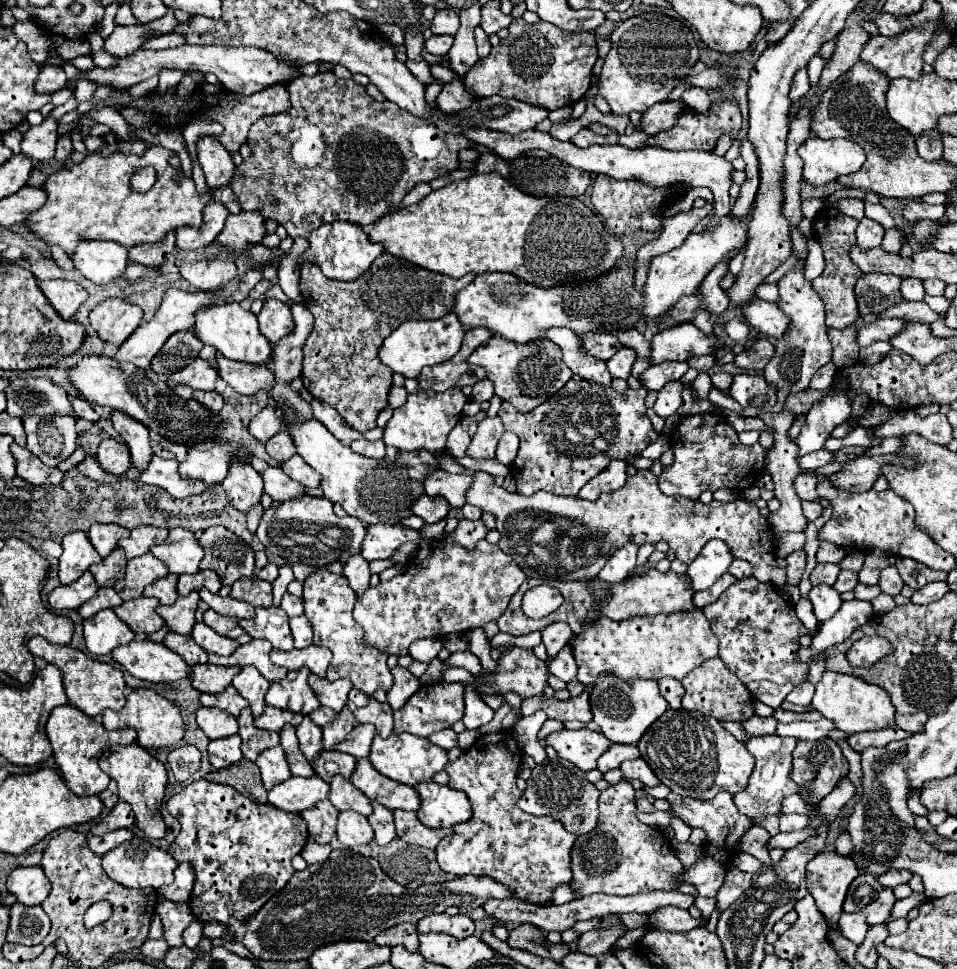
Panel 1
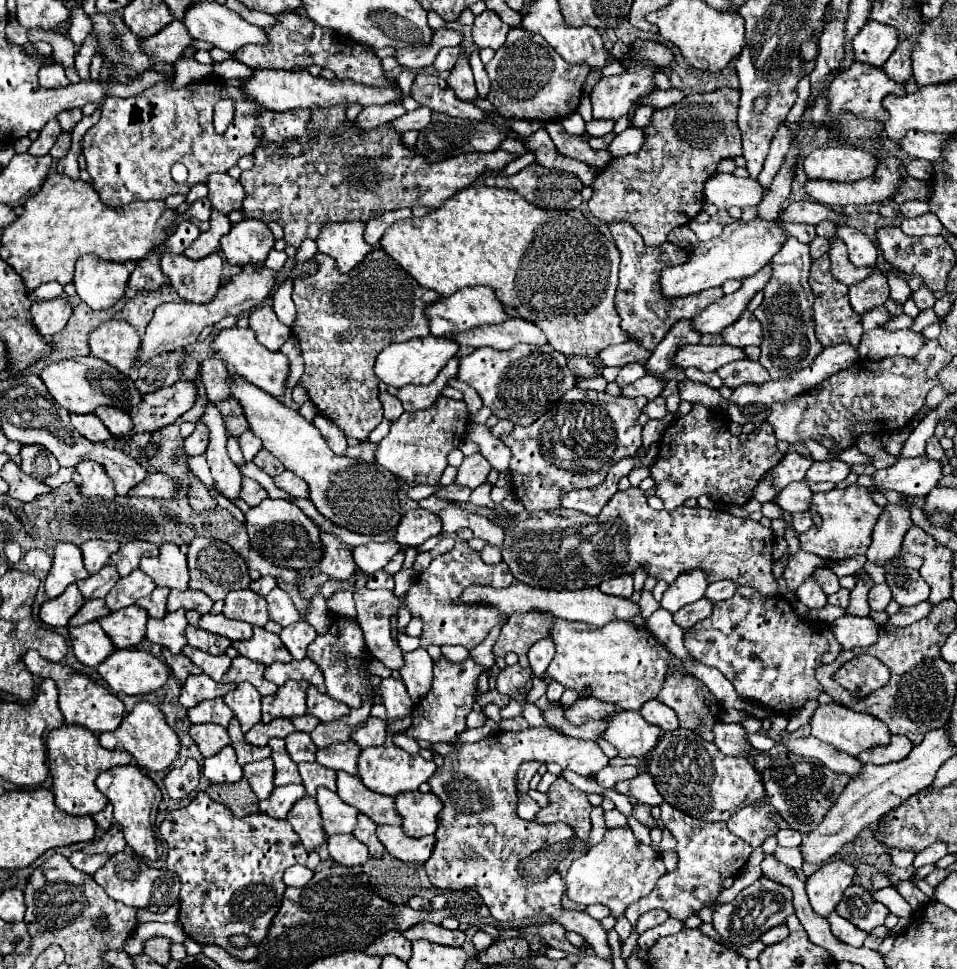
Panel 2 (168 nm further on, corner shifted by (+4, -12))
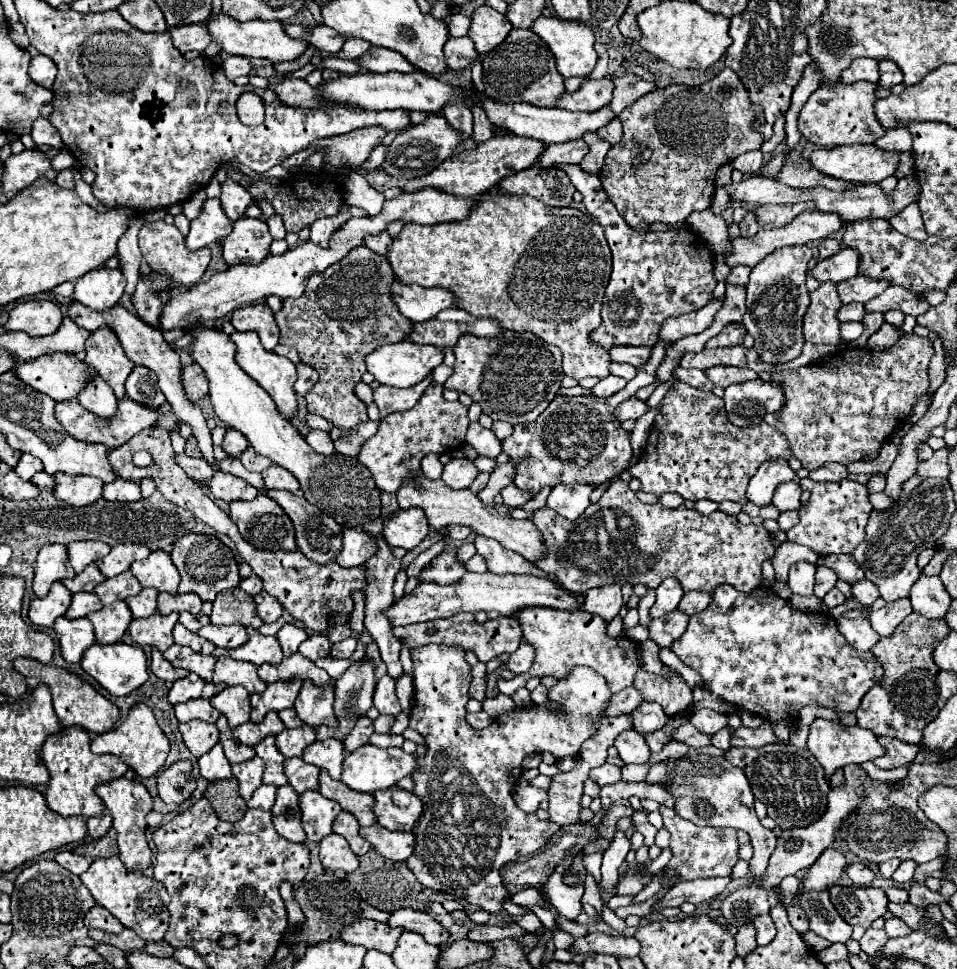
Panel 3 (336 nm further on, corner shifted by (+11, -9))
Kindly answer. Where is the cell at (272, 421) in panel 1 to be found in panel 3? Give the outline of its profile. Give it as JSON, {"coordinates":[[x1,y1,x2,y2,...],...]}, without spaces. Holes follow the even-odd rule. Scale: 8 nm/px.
{"coordinates":[[228,429,228,431,226,431,222,449,224,449,228,455,238,457,246,447,248,447,248,439,246,439,242,433,238,433,236,429]]}

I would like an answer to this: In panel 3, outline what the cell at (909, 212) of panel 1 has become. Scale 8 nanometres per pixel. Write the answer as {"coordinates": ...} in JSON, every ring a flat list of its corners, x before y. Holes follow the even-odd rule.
{"coordinates":[[916,203,908,205,906,209,902,209,896,217,892,217,892,227,898,229,898,233,910,237,910,239,918,239,918,241,924,241,928,237,926,233,926,227,924,227,924,221,922,221,922,215,920,215,920,209]]}

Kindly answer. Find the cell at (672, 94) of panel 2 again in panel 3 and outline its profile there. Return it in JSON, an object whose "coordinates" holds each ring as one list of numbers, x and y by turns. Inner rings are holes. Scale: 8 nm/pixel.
{"coordinates":[[632,75,614,77,614,83,616,83,616,89,614,89,614,99,610,103,610,109,612,109,614,117,618,117,626,107,636,103,640,97,644,97,644,95,648,95,648,93,658,89,650,81,642,81,642,79,632,81]]}

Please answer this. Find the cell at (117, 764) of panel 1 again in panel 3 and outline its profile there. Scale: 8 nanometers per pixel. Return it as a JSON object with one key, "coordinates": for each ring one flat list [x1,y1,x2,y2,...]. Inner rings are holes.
{"coordinates":[[118,777,114,781,96,785,96,793,104,801,106,809,110,811,112,821,114,821,114,829,118,831,120,859,124,861,124,865,130,871,144,871,152,863,150,861,152,851,150,851,148,841,146,841,146,815,152,809,152,803,154,803,152,795,144,787,144,783,140,783,136,779,126,779,126,777]]}

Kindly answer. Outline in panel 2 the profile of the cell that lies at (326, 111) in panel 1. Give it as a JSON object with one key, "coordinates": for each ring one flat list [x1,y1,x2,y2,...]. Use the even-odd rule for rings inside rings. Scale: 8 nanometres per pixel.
{"coordinates":[[345,106,335,108,313,108,311,124,309,128,319,130,319,136,315,140,309,140,307,144,299,142,287,142,283,146,259,146,255,150,255,166,251,170,245,170,239,178,241,186,245,188,245,200,243,200,243,212,247,218,257,218,265,224,279,222,285,232,285,242,299,248,299,244,305,238,317,238,319,230,327,222,345,222,345,220,361,220,367,222,375,216,381,216,387,210,397,208,413,208,413,206,427,206,429,210,441,208,453,194,459,190,465,190,473,186,473,182,483,176,485,172,503,170,511,160,517,158,517,154,495,150,495,152,467,152,453,158,445,158,439,162,429,164,423,156,417,156,415,150,409,150,401,144,401,134,397,134,389,124,371,130,367,134,357,134,353,130,353,124,341,134,331,136,335,128,345,122]]}

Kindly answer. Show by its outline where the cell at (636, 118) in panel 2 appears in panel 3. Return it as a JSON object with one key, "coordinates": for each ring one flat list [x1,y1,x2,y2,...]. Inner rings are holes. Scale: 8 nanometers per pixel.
{"coordinates":[[612,119,612,121,606,123,604,127,600,127,600,129,596,131,596,135,598,135,600,139,606,139,608,143,616,145,616,143,620,141,620,137,622,137,622,125,620,125,618,119]]}

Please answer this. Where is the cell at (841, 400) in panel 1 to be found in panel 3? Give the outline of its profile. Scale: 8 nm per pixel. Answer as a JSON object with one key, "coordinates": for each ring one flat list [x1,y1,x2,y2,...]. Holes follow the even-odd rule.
{"coordinates":[[778,457,768,459,760,465,756,475,752,477,746,495,750,501,756,501,756,505,770,505,776,487,780,483,792,481,794,477,796,473,790,467,786,467,784,459,778,459]]}

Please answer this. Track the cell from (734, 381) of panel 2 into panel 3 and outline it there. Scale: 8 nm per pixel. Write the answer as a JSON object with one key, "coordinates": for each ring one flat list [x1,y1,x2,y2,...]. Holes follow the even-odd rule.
{"coordinates":[[712,367,712,369,706,369,706,375,708,379,712,379,714,385,720,385,724,389,732,383,758,379,758,375,752,369,740,369,740,367]]}

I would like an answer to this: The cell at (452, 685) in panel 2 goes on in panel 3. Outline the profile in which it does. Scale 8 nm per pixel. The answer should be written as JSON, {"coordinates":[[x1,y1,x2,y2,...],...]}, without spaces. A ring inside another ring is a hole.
{"coordinates":[[422,645,412,649,412,663,416,695,414,707,410,711,410,729,424,735,428,753,424,757,418,757,420,765,412,775,416,783,414,793,422,799,424,811,414,829,416,849,406,863,424,887,444,891,454,897,464,897,468,903,478,905,488,913,500,913,504,901,512,897,500,879,502,865,518,859,520,855,540,851,550,841,550,837,560,831,560,825,552,821,540,821,536,815,524,813,512,797,514,785,520,779,524,757,532,753,552,753,556,759,568,755,576,757,582,743,594,733,596,717,604,713,612,691,608,689,604,677,600,677,596,671,588,667,576,667,564,681,558,681,548,691,550,701,570,701,570,715,554,717,546,713,544,705,530,705,514,709,483,730,476,731,466,723,464,705,470,697,468,691,472,683,472,667,464,659,464,649,448,645]]}

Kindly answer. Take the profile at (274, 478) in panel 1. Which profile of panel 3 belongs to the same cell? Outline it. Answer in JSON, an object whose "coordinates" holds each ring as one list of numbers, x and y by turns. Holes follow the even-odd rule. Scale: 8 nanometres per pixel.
{"coordinates":[[214,473,212,483,210,483,210,493,222,501,252,501,258,491,248,485,244,479,238,479,236,475,230,473]]}

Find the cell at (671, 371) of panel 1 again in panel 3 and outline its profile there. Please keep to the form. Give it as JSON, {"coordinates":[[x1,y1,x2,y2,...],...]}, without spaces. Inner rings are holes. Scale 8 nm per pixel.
{"coordinates":[[608,375,608,377,604,377,604,379,592,389,592,395,596,395,596,397,610,397,610,395,618,393,620,389,624,389,624,385,626,385,624,377]]}

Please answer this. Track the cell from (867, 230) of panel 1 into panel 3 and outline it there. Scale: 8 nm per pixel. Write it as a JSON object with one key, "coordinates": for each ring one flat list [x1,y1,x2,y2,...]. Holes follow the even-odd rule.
{"coordinates":[[842,247,840,253,832,255,830,259,820,261,812,269,812,275,820,283,824,283,824,281,840,283,840,281,856,277,858,275,858,265,860,265,860,255,852,247]]}

